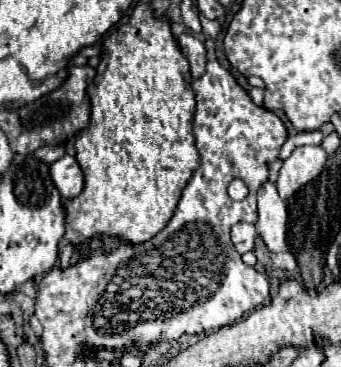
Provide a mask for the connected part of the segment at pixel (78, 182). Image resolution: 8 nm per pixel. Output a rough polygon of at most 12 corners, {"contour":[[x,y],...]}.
{"contour":[[64,155],[50,175],[64,199],[84,189],[78,161]]}

